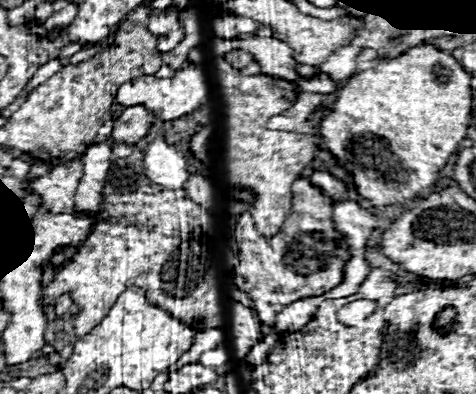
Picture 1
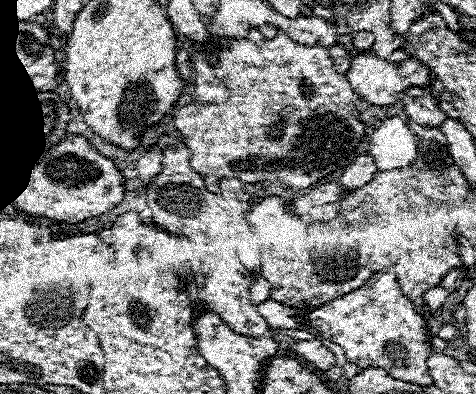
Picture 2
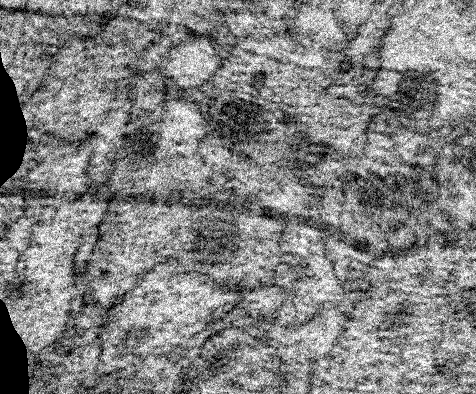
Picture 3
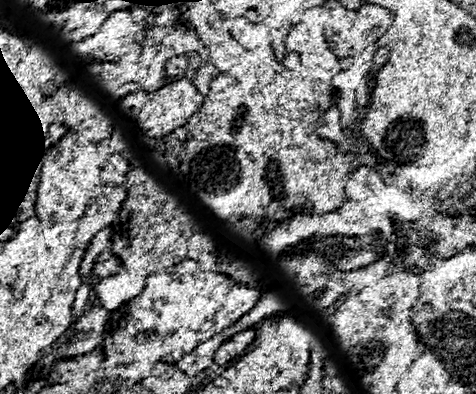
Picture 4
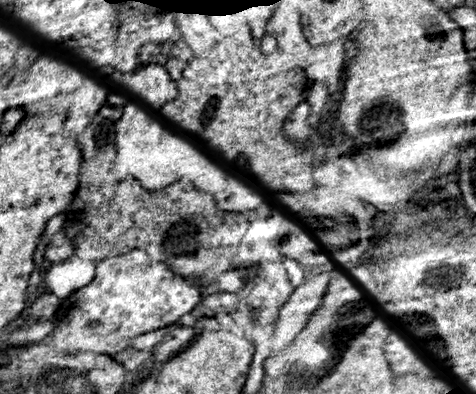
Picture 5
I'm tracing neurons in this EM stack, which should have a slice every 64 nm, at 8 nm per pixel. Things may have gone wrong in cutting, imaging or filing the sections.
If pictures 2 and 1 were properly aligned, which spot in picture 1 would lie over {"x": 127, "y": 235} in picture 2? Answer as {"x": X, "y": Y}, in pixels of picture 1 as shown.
{"x": 374, "y": 290}

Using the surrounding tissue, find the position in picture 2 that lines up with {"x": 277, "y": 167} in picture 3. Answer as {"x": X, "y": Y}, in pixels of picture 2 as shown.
{"x": 287, "y": 188}

